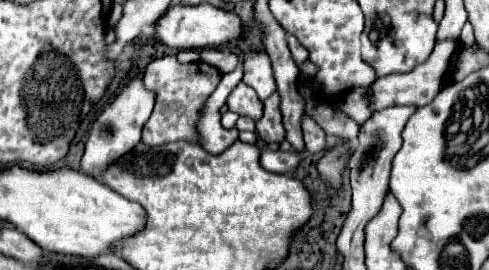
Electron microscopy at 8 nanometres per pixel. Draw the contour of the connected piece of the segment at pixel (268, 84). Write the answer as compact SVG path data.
M260 49L250 51L244 57L242 67L244 67L244 83L248 87L252 87L262 101L266 101L276 91L276 83L274 83L268 53L260 51Z

